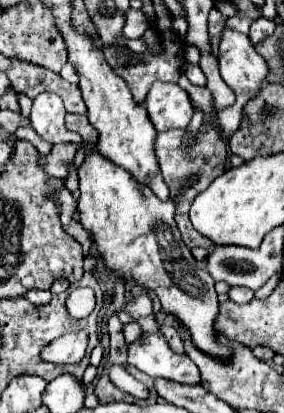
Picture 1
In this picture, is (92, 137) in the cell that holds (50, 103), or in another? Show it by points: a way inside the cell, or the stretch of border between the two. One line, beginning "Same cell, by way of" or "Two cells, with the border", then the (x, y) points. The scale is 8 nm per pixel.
Two cells, with the border (67, 113), (65, 117), (65, 125), (68, 127), (69, 131), (77, 132), (78, 134), (80, 134), (80, 136)

